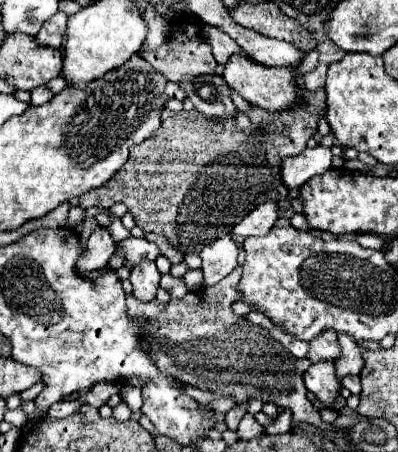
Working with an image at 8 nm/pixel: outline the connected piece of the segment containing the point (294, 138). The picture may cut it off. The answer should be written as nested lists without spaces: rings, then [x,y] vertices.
[[[297,72],[295,82],[301,96],[301,106],[293,106],[287,112],[265,112],[251,104],[247,112],[237,112],[233,118],[207,118],[201,112],[161,112],[161,128],[133,148],[125,166],[101,188],[85,192],[79,198],[79,206],[91,208],[109,208],[111,204],[123,202],[135,218],[135,224],[145,232],[155,232],[167,238],[167,242],[179,252],[199,254],[205,244],[211,244],[215,238],[221,238],[233,230],[237,222],[245,218],[257,204],[265,200],[283,200],[287,198],[287,188],[281,182],[279,164],[287,156],[297,156],[305,150],[309,138],[317,132],[319,114],[325,112],[325,90],[309,92],[303,84],[303,76]]]

